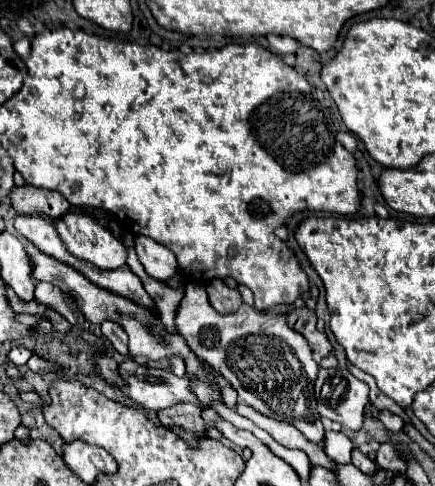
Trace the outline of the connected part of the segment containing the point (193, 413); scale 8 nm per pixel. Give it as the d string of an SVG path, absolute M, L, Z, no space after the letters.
M177 404L173 408L161 410L157 416L163 426L171 428L191 448L199 448L199 440L207 436L207 424L201 418L201 410L193 404Z

